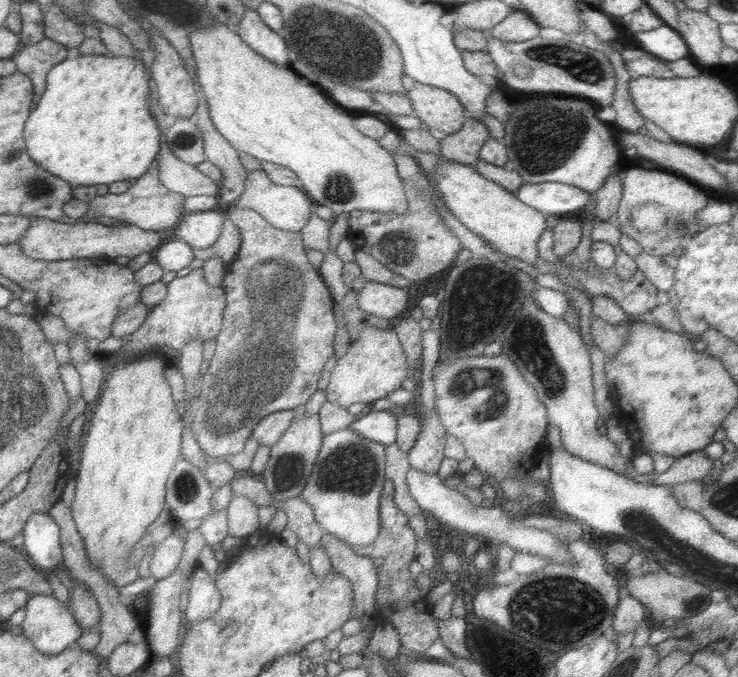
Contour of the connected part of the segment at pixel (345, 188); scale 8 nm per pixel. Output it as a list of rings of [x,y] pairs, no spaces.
[[[215,22],[213,26],[209,26],[209,28],[199,28],[199,30],[189,32],[189,46],[191,46],[193,62],[195,62],[195,84],[199,86],[201,96],[205,98],[205,104],[207,104],[207,108],[209,108],[209,120],[211,120],[213,128],[221,134],[221,138],[227,140],[229,146],[231,146],[235,152],[253,156],[253,158],[257,158],[259,162],[271,162],[271,164],[279,164],[279,166],[283,166],[283,168],[293,170],[295,176],[301,180],[303,192],[311,198],[311,202],[313,202],[315,206],[325,206],[325,208],[329,208],[329,210],[333,212],[333,216],[339,216],[339,214],[343,214],[343,212],[349,214],[349,212],[353,212],[353,210],[361,210],[361,212],[383,212],[383,214],[385,214],[385,212],[393,212],[393,214],[397,214],[397,216],[401,216],[403,212],[407,212],[407,206],[409,206],[409,192],[407,192],[407,190],[403,188],[403,184],[401,184],[401,176],[399,176],[399,172],[397,172],[397,164],[395,164],[393,156],[391,156],[387,150],[383,150],[383,148],[379,146],[379,142],[369,140],[367,136],[363,138],[363,136],[355,130],[353,118],[347,116],[343,108],[335,106],[335,104],[331,102],[331,98],[327,100],[327,96],[321,96],[321,90],[319,90],[315,84],[307,82],[305,78],[299,76],[299,70],[291,70],[291,68],[289,68],[289,70],[281,70],[281,68],[269,64],[267,58],[263,58],[261,54],[257,54],[255,50],[251,50],[251,48],[239,38],[237,32],[233,32],[233,30],[229,30],[225,24],[217,24],[217,22]]]

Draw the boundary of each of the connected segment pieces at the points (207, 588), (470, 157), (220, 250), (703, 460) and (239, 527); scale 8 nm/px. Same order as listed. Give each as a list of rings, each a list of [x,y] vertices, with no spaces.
[[[195,568],[189,574],[189,604],[185,610],[185,620],[197,624],[209,620],[217,614],[221,606],[221,596],[215,588],[215,576],[209,576],[203,568]]]
[[[469,118],[463,122],[459,132],[451,136],[439,136],[437,156],[475,168],[475,164],[479,162],[479,150],[487,142],[487,138],[487,126],[475,118]]]
[[[225,220],[217,242],[207,250],[193,250],[193,254],[203,262],[207,262],[209,258],[221,258],[223,264],[229,264],[237,258],[239,246],[241,246],[241,232],[231,220]]]
[[[691,452],[687,456],[677,456],[671,468],[663,474],[655,474],[653,486],[673,486],[683,482],[701,482],[713,472],[713,460],[701,452]]]
[[[233,496],[225,508],[227,524],[229,524],[229,536],[237,538],[237,542],[239,542],[243,536],[253,534],[259,528],[257,510],[259,510],[259,506],[253,504],[249,498]]]

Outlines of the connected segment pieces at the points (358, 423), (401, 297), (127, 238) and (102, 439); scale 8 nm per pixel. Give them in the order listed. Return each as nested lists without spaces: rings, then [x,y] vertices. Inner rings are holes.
[[[367,410],[349,428],[367,440],[389,446],[397,436],[397,410]]]
[[[367,280],[363,290],[357,290],[357,304],[363,312],[369,312],[381,320],[391,320],[405,310],[407,288]]]
[[[33,218],[29,230],[23,234],[23,238],[17,242],[25,256],[41,262],[63,262],[63,260],[83,260],[83,258],[117,258],[127,256],[129,260],[139,256],[141,252],[151,252],[155,246],[161,246],[163,240],[171,240],[163,236],[161,232],[147,232],[133,224],[121,224],[121,226],[103,226],[95,222],[53,222],[43,218]]]
[[[159,356],[135,358],[121,366],[107,368],[105,384],[99,400],[89,410],[89,432],[81,442],[81,464],[75,480],[75,498],[71,502],[71,516],[81,534],[81,542],[91,566],[99,568],[105,580],[121,590],[135,580],[139,580],[137,566],[131,566],[127,554],[133,546],[147,534],[145,528],[153,524],[161,510],[165,508],[167,480],[181,458],[181,438],[183,438],[183,416],[175,412],[175,400],[171,388],[165,382],[165,360]]]

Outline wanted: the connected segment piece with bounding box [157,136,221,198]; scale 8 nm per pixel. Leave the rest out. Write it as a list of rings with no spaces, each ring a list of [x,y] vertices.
[[[161,136],[161,150],[157,156],[159,162],[159,182],[171,190],[181,194],[183,198],[189,196],[219,196],[219,182],[211,180],[195,166],[179,160],[165,144],[165,136]]]

